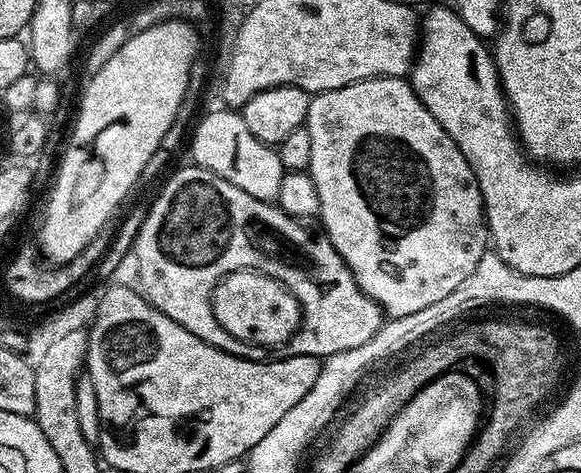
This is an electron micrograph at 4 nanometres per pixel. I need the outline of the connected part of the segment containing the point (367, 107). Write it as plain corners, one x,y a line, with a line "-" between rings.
379,76
375,80
362,80
349,86
341,86
337,90
316,92
311,96
311,105
307,111
305,127
309,130
309,138
313,141
313,154
309,169
313,182
317,186
319,199
318,219
323,220
322,231
333,242
337,254
349,266
357,286
370,300
378,304
388,317
408,316
425,310
425,306
433,306
433,302
441,302
448,294
453,294
469,274
477,270
477,262
481,262
484,252
489,248
489,229
485,223
483,195
479,189
477,178
465,162
465,154
457,150
457,142
441,130
437,118
425,110
423,103
417,98
410,83
397,76

